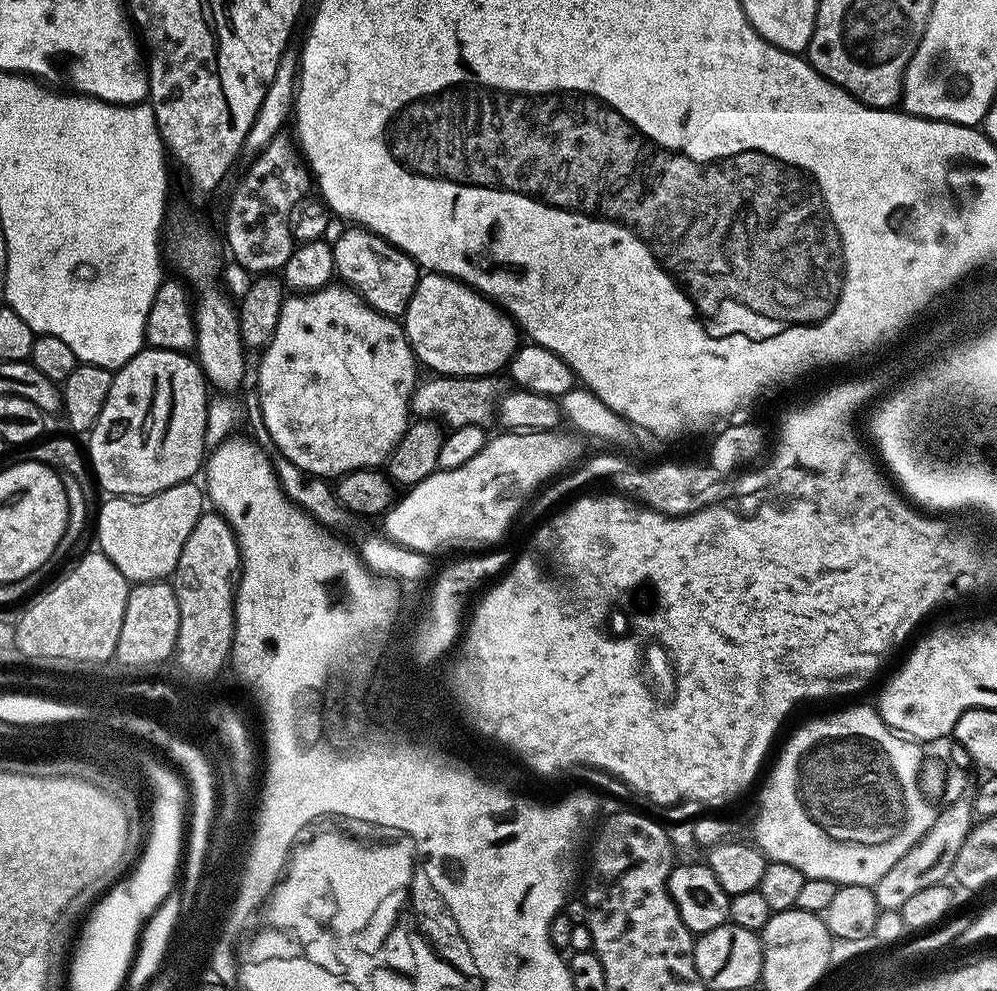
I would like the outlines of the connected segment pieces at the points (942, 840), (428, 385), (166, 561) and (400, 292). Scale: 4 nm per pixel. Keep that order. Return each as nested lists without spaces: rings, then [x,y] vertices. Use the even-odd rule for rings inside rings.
[[[971,799],[956,800],[953,804],[946,805],[944,809],[941,807],[935,822],[924,837],[906,854],[902,854],[902,858],[898,858],[898,862],[894,862],[894,866],[890,866],[890,870],[886,870],[882,878],[878,878],[874,891],[880,911],[899,912],[912,895],[918,894],[918,890],[945,883],[952,875],[955,859],[973,825],[974,813]]]
[[[436,374],[431,378],[433,380],[421,379],[412,391],[411,411],[420,418],[439,418],[449,429],[461,428],[467,424],[487,425],[487,420],[497,415],[501,397],[510,388],[509,381],[499,375],[441,376]]]
[[[196,482],[170,486],[170,490],[162,490],[153,496],[136,498],[108,498],[96,516],[96,540],[99,551],[103,552],[114,566],[132,584],[145,584],[151,580],[163,580],[171,577],[178,566],[178,558],[182,554],[182,546],[186,546],[186,538],[190,538],[190,530],[198,522],[198,518],[206,511],[206,492]]]
[[[348,226],[345,228],[348,229],[337,240],[333,239],[331,241],[332,257],[336,263],[335,275],[337,277],[341,276],[344,279],[341,281],[347,287],[359,292],[361,298],[374,310],[393,318],[403,317],[408,300],[414,294],[416,283],[419,282],[422,275],[420,265],[411,260],[401,248],[396,248],[388,240],[384,240],[379,233],[372,232],[371,229],[365,226]]]

